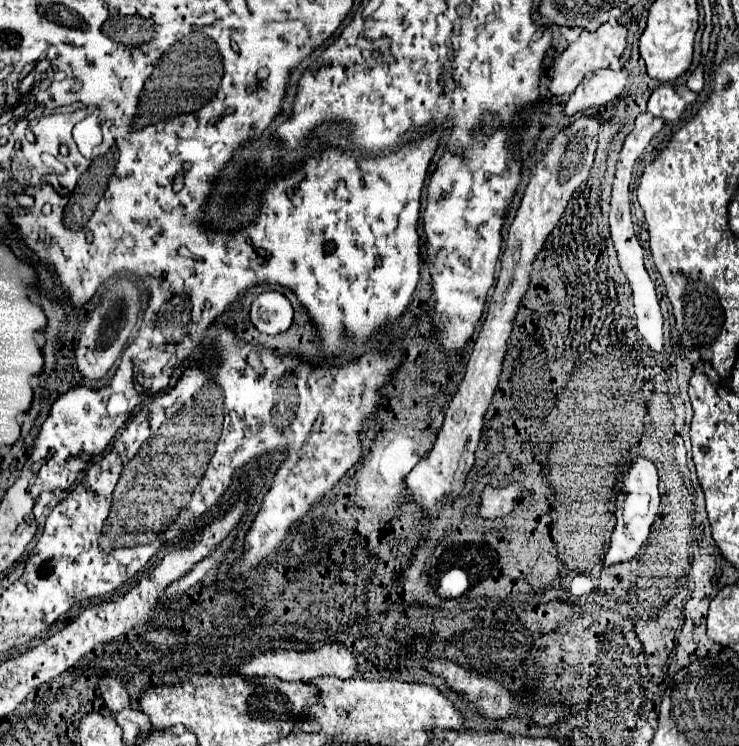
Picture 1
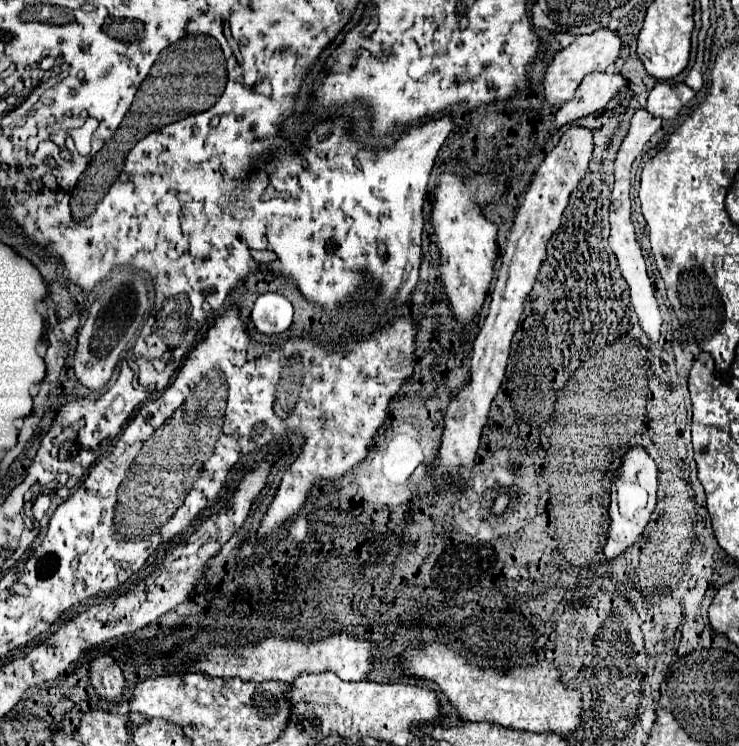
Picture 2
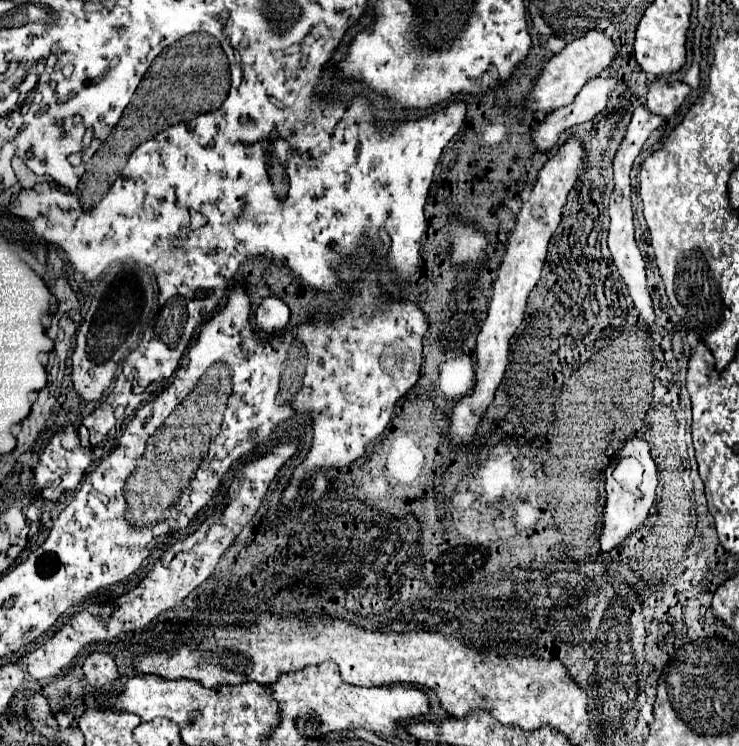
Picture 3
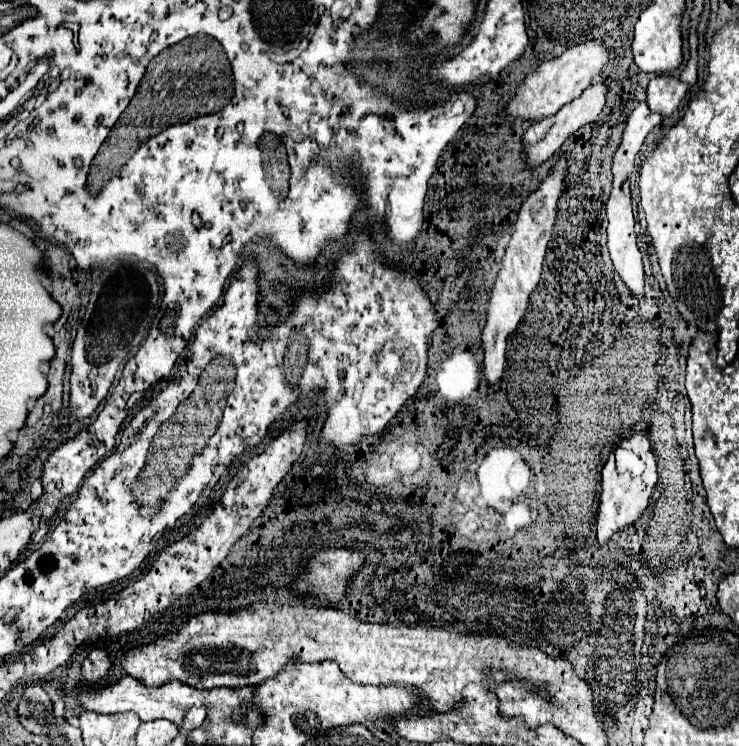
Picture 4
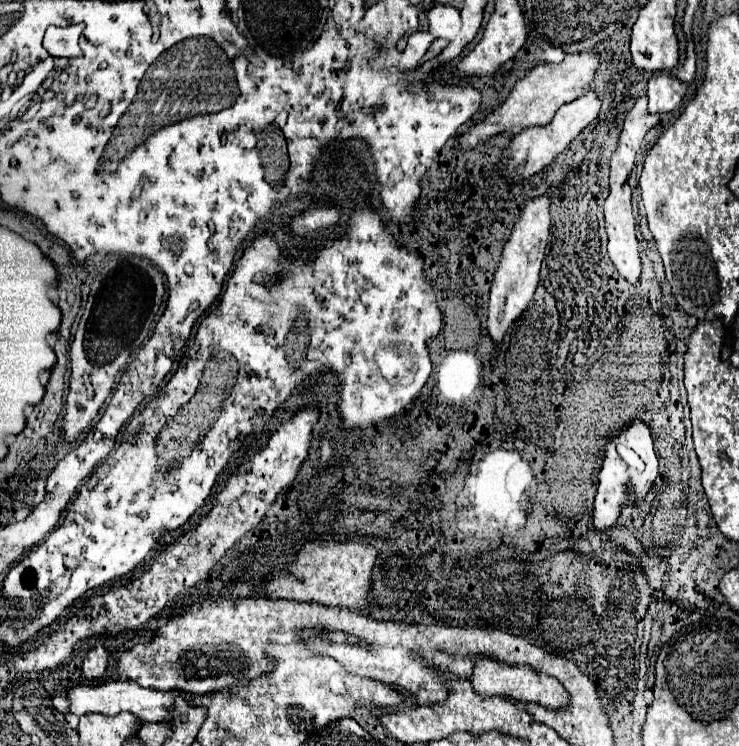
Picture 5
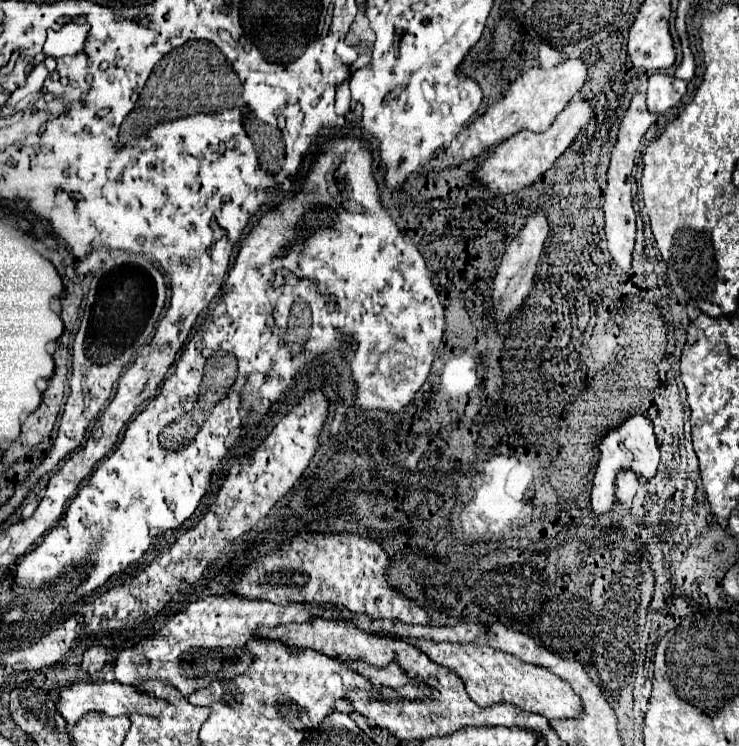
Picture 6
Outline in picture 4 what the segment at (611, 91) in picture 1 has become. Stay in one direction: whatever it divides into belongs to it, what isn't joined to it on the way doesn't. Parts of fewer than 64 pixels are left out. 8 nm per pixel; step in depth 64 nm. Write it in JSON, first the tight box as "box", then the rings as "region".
{"box":[522,82,606,166],"region":[[[596,82],[596,84],[590,84],[576,100],[572,100],[570,104],[566,104],[564,108],[560,108],[560,112],[556,112],[554,116],[550,118],[544,118],[540,122],[534,122],[526,132],[524,132],[524,138],[522,138],[522,146],[526,150],[526,156],[528,156],[528,166],[538,166],[542,164],[544,160],[548,160],[550,156],[554,156],[554,152],[562,146],[562,142],[572,134],[576,132],[580,126],[584,124],[590,124],[596,120],[596,116],[602,112],[604,104],[606,104],[606,84],[602,82]]]}

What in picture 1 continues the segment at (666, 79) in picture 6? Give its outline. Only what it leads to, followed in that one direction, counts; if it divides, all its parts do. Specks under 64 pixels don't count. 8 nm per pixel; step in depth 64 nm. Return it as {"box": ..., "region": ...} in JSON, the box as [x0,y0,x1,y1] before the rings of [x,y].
{"box":[648,84,696,124],"region":[[[662,84],[658,86],[650,100],[648,100],[648,112],[666,120],[668,124],[678,120],[686,106],[696,100],[696,92],[692,92],[688,86],[674,86],[674,84]]]}

